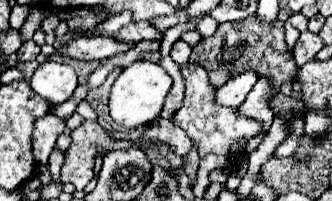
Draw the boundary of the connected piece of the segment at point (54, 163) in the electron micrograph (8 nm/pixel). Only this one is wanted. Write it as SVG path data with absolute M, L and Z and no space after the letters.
M54 148L50 154L48 165L55 184L60 182L60 170L63 163L64 154L58 148Z

